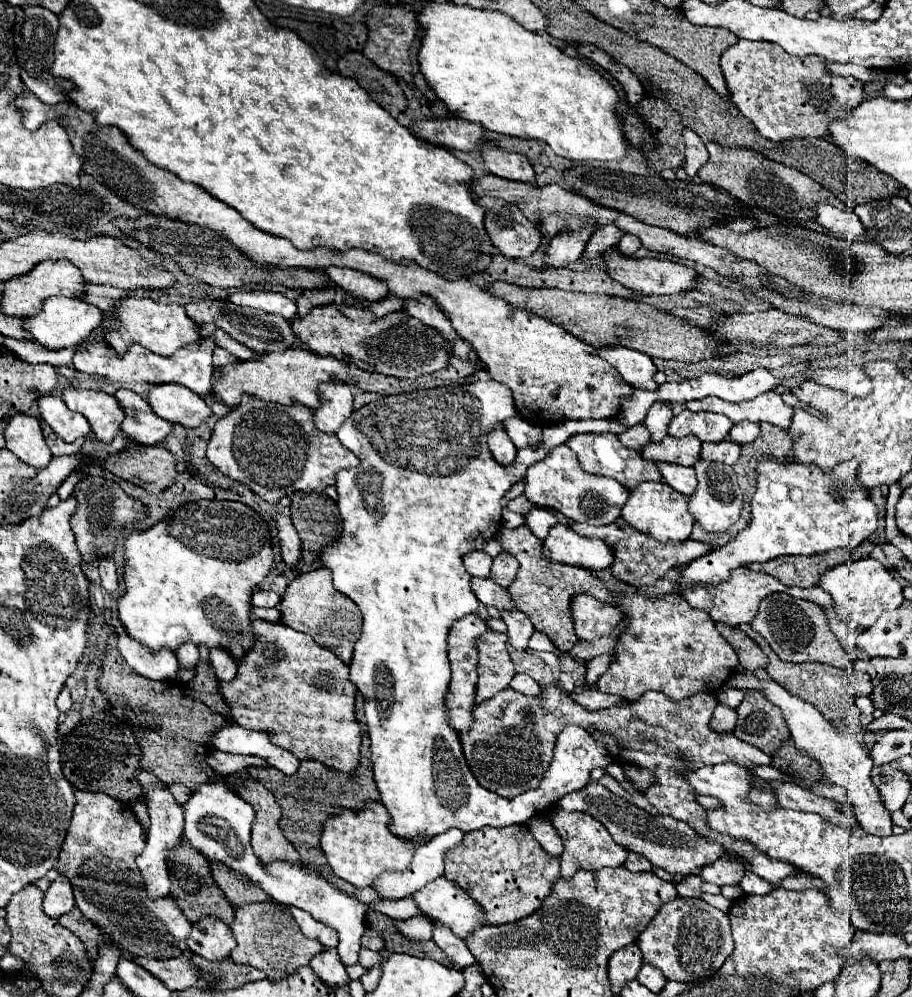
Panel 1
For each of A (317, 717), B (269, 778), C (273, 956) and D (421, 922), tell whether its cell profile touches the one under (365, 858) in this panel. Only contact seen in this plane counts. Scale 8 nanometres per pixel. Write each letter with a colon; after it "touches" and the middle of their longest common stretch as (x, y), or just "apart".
A: apart
B: touches (322, 849)
C: apart
D: apart

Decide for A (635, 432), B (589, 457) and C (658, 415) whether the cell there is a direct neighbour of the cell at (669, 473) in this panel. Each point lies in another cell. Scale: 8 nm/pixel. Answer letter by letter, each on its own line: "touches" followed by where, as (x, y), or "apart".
A: apart
B: touches (659, 471)
C: apart

